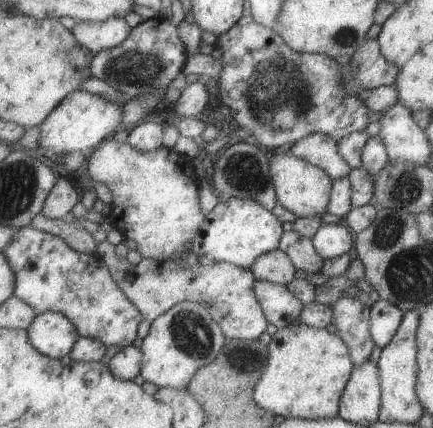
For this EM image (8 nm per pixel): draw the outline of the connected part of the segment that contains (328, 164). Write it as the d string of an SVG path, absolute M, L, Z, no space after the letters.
M322 133L307 134L285 151L327 171L332 181L348 176L351 169L337 153L335 140Z

